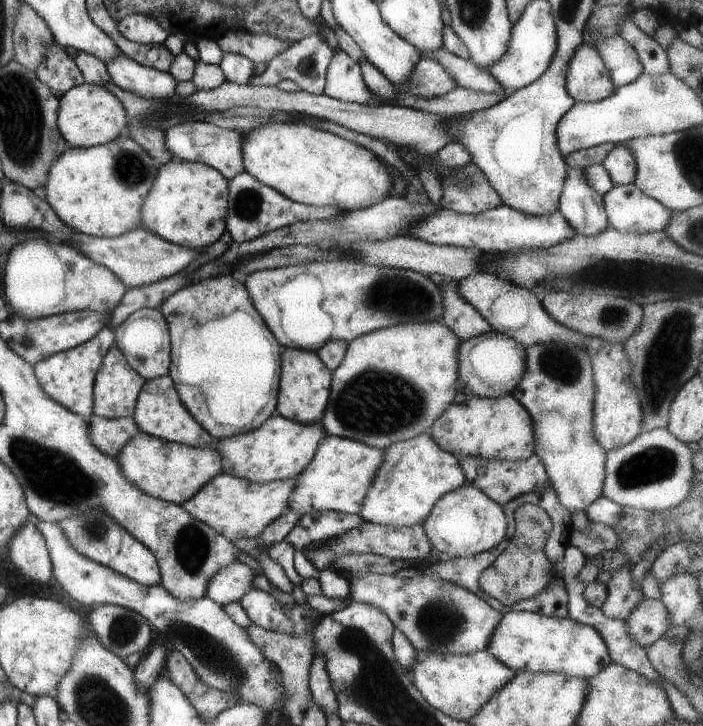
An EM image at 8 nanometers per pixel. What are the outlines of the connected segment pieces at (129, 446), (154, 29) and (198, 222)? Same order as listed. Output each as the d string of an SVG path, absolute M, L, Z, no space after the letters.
M141 432L121 449L116 459L121 465L123 474L143 492L165 502L184 505L196 492L199 492L199 489L208 485L212 478L223 473L224 460L216 448L216 442L218 440L212 438L212 443L207 446L192 447Z
M133 13L117 23L121 36L137 44L163 44L169 37L166 31L153 17Z
M171 159L157 170L141 207L141 226L156 237L184 247L210 247L227 230L229 187L220 171L203 163Z

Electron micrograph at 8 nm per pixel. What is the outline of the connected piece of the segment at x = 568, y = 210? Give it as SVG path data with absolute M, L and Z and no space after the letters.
M567 166L567 176L557 204L560 213L578 235L597 236L610 228L604 195L592 189L584 168Z

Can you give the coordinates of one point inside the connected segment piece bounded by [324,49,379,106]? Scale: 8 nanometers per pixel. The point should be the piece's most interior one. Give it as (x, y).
(344, 81)

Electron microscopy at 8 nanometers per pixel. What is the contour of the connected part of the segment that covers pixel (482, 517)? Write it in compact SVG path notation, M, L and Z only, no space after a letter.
M466 484L440 498L422 526L435 552L448 558L459 558L475 556L497 546L505 538L507 519L501 505Z

